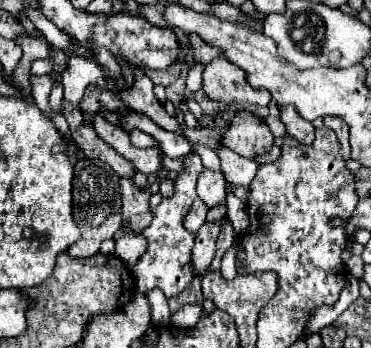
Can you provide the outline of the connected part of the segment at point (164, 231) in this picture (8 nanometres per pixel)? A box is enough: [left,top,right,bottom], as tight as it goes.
[132,154,202,298]

